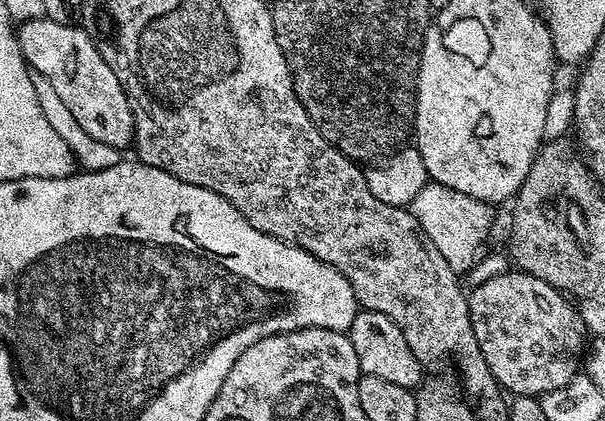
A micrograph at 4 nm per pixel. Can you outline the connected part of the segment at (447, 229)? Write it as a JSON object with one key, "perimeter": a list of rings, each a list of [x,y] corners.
{"perimeter":[[[428,182],[408,205],[408,210],[414,215],[416,222],[432,242],[432,246],[436,246],[436,250],[440,250],[440,254],[444,254],[444,259],[448,261],[448,266],[452,266],[452,270],[456,273],[466,274],[479,259],[480,252],[478,252],[478,247],[485,242],[486,235],[489,234],[490,227],[494,224],[495,209],[479,200],[467,200],[465,198],[442,200],[442,195],[444,195],[444,189],[441,184]]]}

